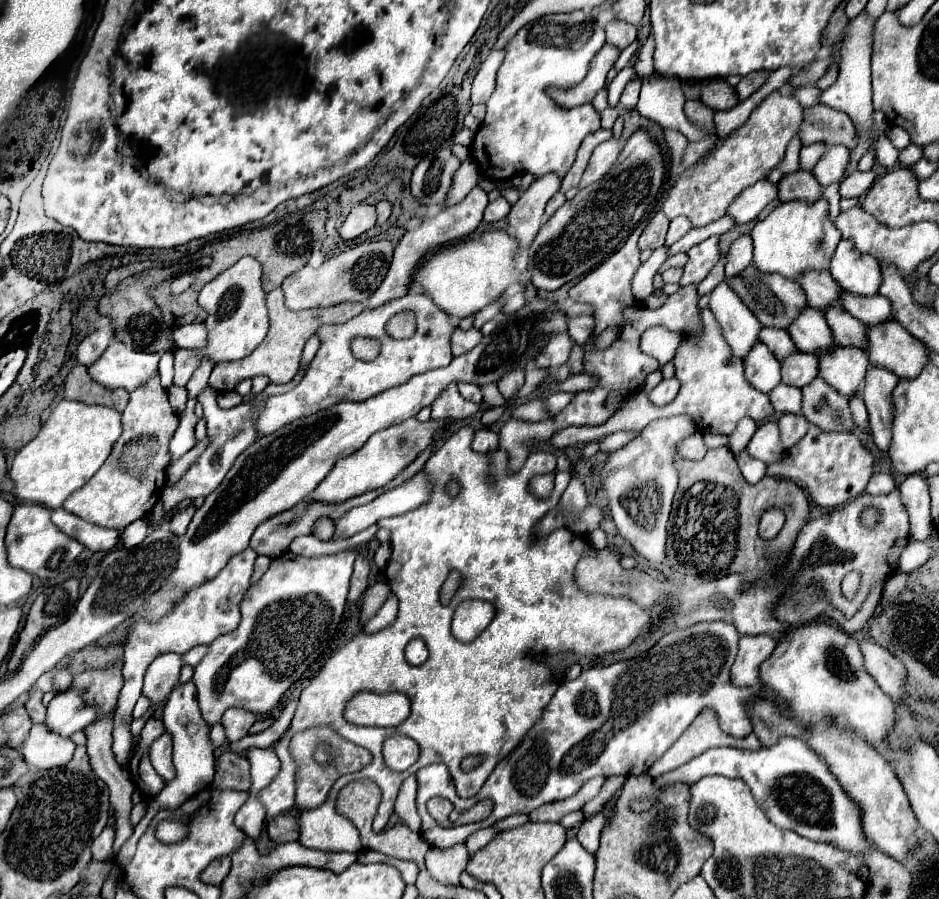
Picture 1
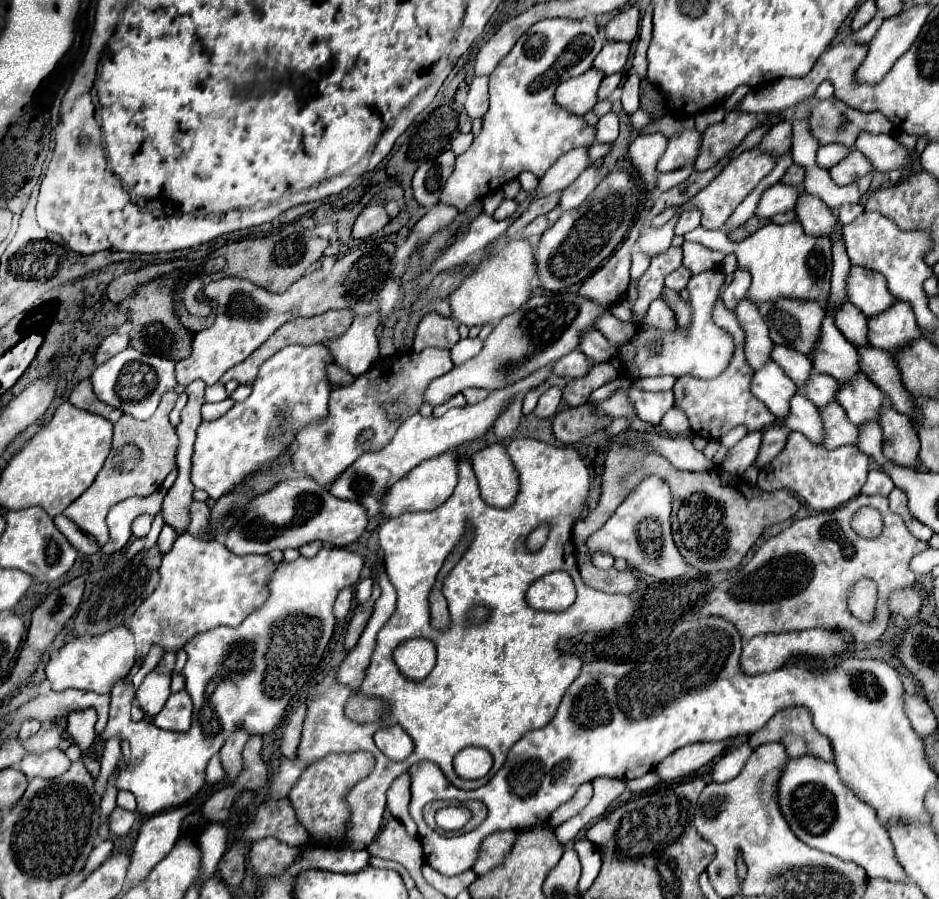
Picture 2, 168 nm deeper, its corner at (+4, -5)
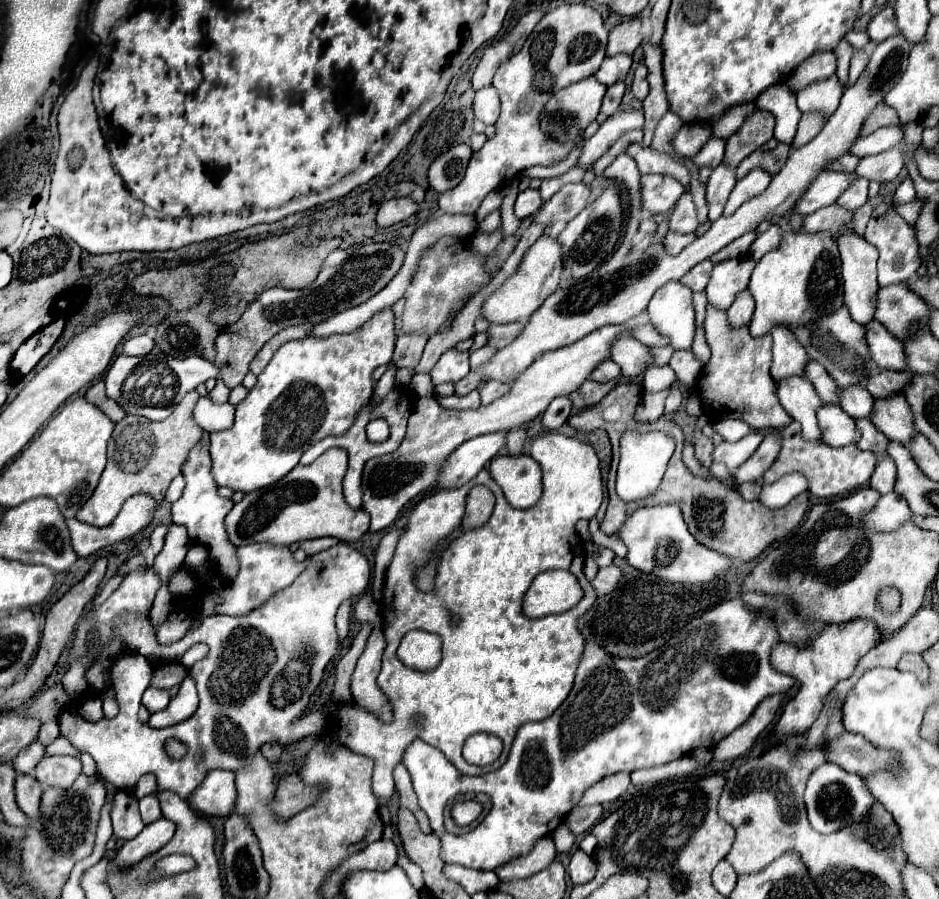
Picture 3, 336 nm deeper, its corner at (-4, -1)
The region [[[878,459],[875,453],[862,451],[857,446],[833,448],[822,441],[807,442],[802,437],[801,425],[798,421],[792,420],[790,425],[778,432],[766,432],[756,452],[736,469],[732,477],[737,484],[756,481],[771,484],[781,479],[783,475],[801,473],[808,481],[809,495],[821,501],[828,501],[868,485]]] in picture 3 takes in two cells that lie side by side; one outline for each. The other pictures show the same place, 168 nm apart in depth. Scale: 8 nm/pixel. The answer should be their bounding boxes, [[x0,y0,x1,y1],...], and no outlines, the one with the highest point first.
[[761,420,879,501],[732,432,781,484]]

